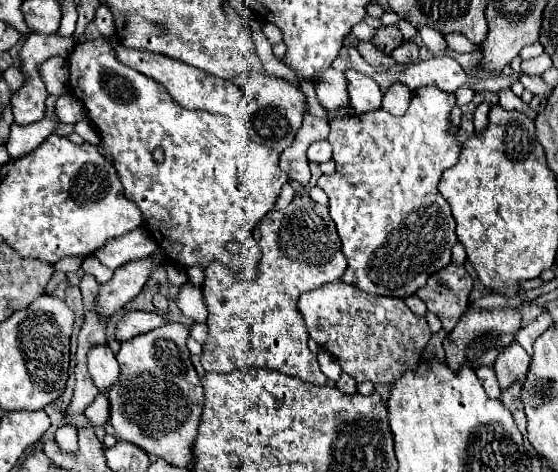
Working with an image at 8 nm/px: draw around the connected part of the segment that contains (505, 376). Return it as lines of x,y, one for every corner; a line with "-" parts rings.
512,342
510,346
506,346
494,364
500,388
510,388
514,382
522,382
526,378
528,372
528,364
530,364
530,356
518,346
518,342

